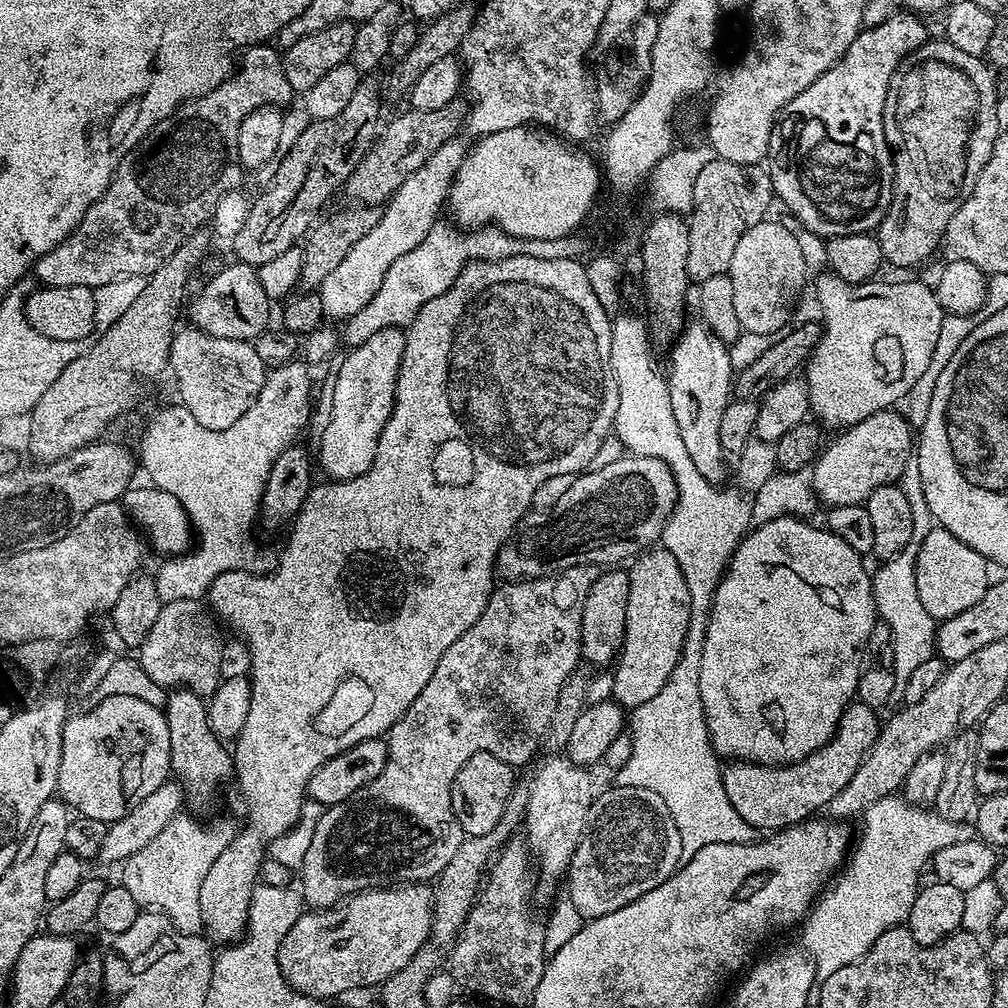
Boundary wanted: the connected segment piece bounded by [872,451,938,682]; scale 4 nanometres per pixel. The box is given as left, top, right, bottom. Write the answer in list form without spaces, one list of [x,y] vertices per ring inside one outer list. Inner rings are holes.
[[[912,451],[907,459],[900,485],[910,500],[910,510],[914,515],[914,530],[907,546],[894,558],[883,561],[878,566],[880,568],[877,572],[873,573],[872,593],[876,599],[877,617],[883,624],[890,626],[892,649],[894,650],[894,674],[897,681],[902,682],[906,678],[910,678],[910,674],[914,674],[914,669],[922,666],[922,662],[926,662],[926,658],[934,655],[938,627],[937,621],[933,620],[930,614],[926,614],[926,609],[922,607],[922,602],[918,598],[918,582],[915,582],[914,575],[922,539],[926,538],[930,529],[934,527],[934,521],[922,490],[918,456],[915,451]]]

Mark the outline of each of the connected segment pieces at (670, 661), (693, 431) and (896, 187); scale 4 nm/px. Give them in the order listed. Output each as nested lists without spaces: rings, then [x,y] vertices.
[[[662,546],[641,553],[629,567],[626,634],[617,659],[611,695],[626,710],[654,698],[669,680],[689,629],[690,592],[674,554]]]
[[[689,323],[671,345],[672,365],[668,372],[666,368],[670,406],[678,422],[678,434],[682,434],[682,442],[686,446],[686,454],[694,458],[694,466],[698,466],[698,472],[704,478],[720,486],[725,483],[726,453],[718,438],[718,426],[722,426],[722,410],[726,410],[734,392],[734,369],[728,344],[719,340],[707,324],[695,323]]]
[[[910,53],[896,67],[895,74],[890,78],[890,86],[886,90],[886,102],[884,103],[884,133],[886,134],[886,142],[892,150],[892,201],[878,229],[880,249],[889,265],[892,263],[896,268],[912,268],[915,264],[922,263],[936,247],[941,247],[944,231],[950,218],[958,210],[960,201],[970,194],[972,188],[968,182],[960,182],[960,176],[964,170],[962,168],[962,150],[964,150],[964,140],[966,140],[966,116],[968,116],[968,110],[974,106],[974,96],[998,96],[998,90],[980,90],[980,86],[984,86],[984,84],[978,84],[978,80],[976,80],[978,76],[980,74],[968,74],[964,68],[960,68],[958,64],[948,62],[944,58]]]

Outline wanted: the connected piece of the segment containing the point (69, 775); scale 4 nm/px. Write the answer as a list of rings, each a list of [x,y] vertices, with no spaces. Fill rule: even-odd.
[[[110,697],[93,703],[89,708],[89,712],[69,715],[64,724],[56,792],[69,809],[76,811],[77,808],[81,817],[100,820],[107,826],[130,814],[148,794],[169,779],[172,767],[170,730],[163,711],[141,698]]]

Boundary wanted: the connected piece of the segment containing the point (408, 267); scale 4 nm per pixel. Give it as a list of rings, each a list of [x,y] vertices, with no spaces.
[[[437,222],[426,238],[409,253],[398,258],[382,279],[382,284],[363,310],[356,312],[343,323],[340,332],[351,349],[362,345],[370,334],[378,334],[383,328],[404,328],[412,323],[412,319],[430,302],[430,298],[438,298],[438,294],[446,294],[450,286],[458,278],[458,274],[474,260],[501,260],[507,256],[533,256],[534,258],[562,258],[566,255],[565,241],[559,240],[523,240],[520,236],[508,236],[498,227],[485,226],[459,236],[443,222]]]

